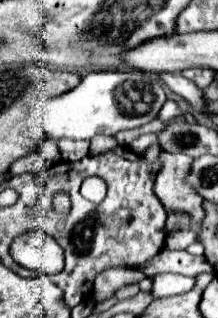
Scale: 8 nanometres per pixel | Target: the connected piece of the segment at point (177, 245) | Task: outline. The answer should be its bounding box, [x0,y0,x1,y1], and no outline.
[167,231,198,250]

